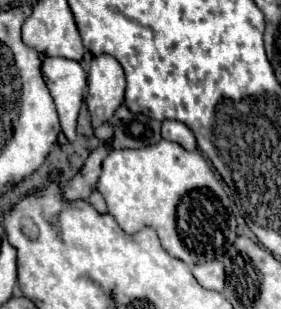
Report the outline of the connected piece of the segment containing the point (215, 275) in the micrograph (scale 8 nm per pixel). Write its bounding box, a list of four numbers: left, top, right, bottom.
[194,260,224,292]

